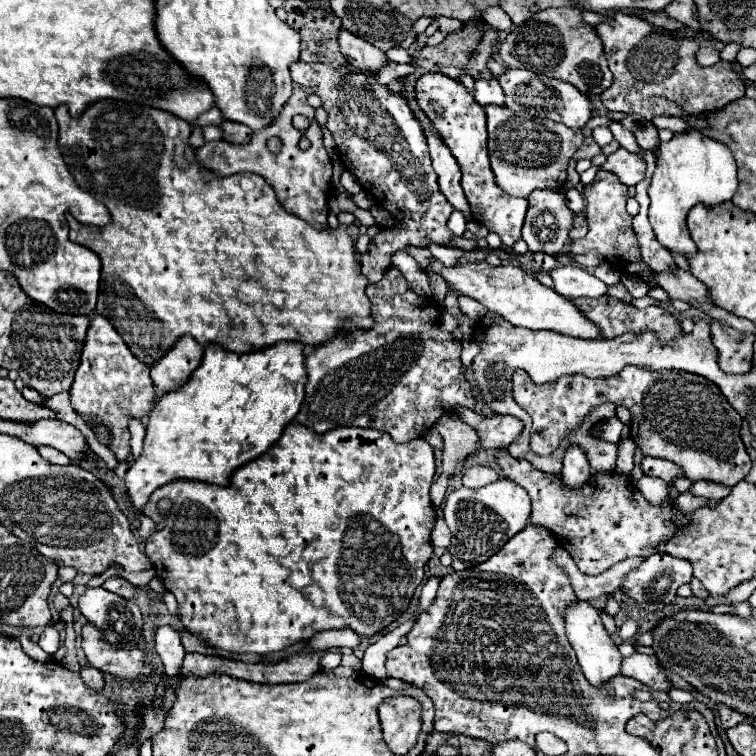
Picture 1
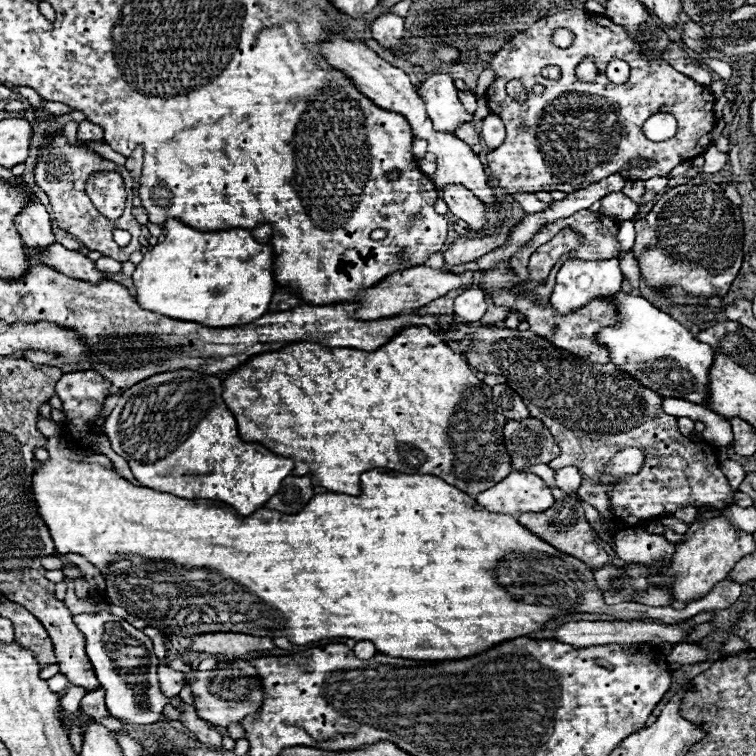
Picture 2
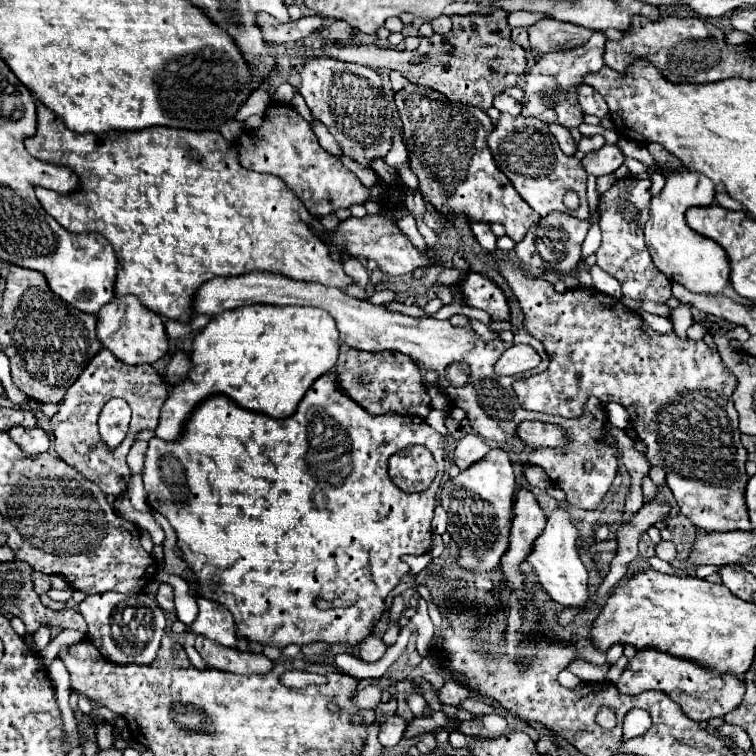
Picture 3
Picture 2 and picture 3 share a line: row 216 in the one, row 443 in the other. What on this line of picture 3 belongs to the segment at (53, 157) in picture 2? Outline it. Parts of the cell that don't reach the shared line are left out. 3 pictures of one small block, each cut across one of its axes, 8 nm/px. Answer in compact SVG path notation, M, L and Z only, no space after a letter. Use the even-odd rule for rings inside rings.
M102 348L98 356L86 366L82 376L66 390L64 400L60 402L60 412L50 420L52 432L54 432L54 446L58 456L72 468L80 470L84 478L98 484L106 494L120 496L124 494L130 478L130 470L126 464L126 454L130 446L136 440L136 434L140 430L154 430L158 424L158 414L168 396L166 384L158 376L158 372L148 364L130 366L122 360L118 360L110 350ZM110 398L122 398L132 408L132 420L130 430L122 444L114 450L106 448L106 444L100 440L98 434L98 414L104 408L104 404Z

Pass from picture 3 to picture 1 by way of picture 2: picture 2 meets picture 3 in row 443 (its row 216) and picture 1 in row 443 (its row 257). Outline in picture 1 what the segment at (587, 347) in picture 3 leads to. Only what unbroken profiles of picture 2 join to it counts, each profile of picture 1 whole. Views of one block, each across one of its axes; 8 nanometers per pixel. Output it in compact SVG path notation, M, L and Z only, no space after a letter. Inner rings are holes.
M626 366L622 372L610 376L610 378L588 378L582 374L572 374L572 376L562 376L556 382L548 384L534 384L532 378L526 372L516 372L514 374L514 400L532 416L532 442L530 448L538 456L552 454L558 450L560 442L568 436L568 432L574 432L582 426L584 418L600 404L612 402L616 406L626 406L630 410L630 438L634 444L642 450L644 456L660 456L666 458L678 466L682 466L684 476L692 482L698 480L708 480L722 484L726 488L732 488L740 480L744 480L752 468L750 456L742 444L740 438L740 426L742 418L738 412L730 406L730 402L722 396L720 388L716 384L710 384L704 376L692 374L692 372L682 372L682 370L658 370L650 372L648 368L638 368L638 366Z

